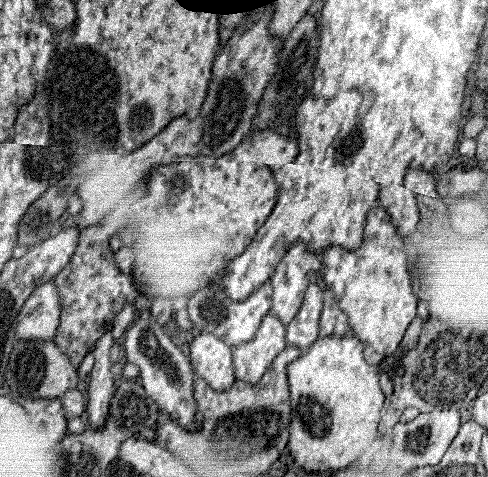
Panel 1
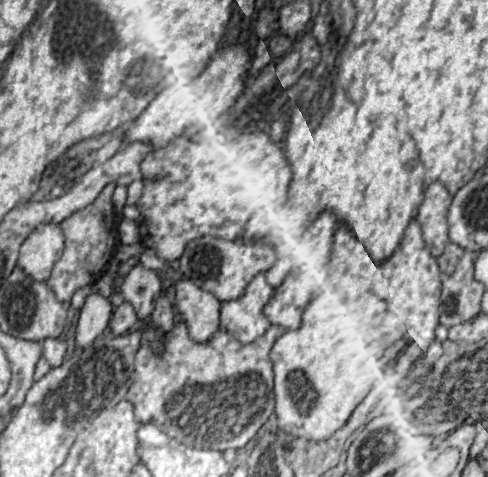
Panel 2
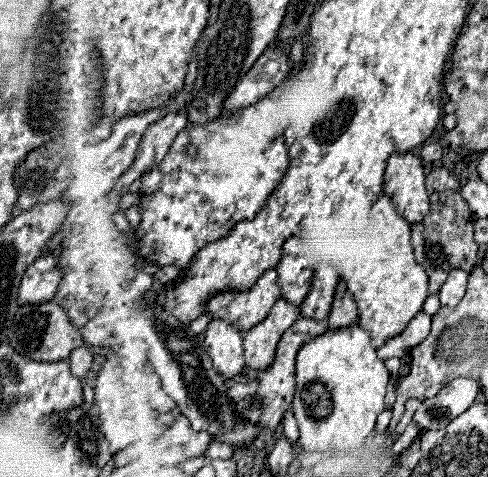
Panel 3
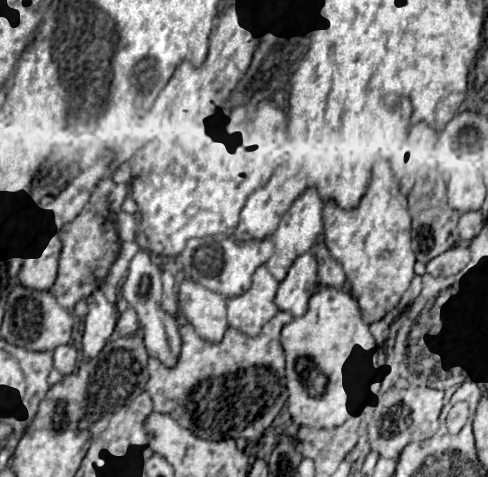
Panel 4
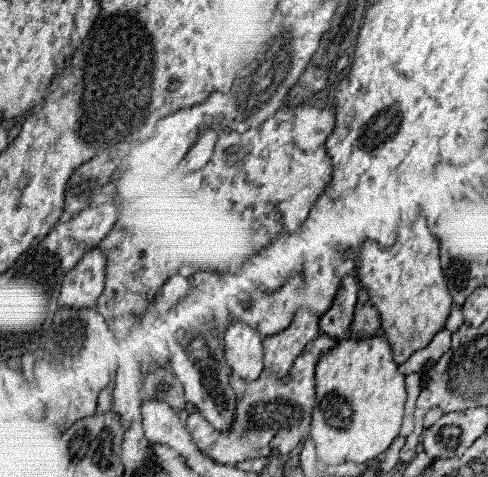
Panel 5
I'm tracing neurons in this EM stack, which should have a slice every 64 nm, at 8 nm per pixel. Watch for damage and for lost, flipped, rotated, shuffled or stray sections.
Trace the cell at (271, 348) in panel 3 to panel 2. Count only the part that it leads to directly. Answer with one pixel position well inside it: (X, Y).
(242, 317)

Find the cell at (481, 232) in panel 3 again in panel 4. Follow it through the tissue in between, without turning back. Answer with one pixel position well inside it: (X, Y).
(470, 225)

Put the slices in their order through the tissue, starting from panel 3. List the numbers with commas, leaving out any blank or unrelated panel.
3, 5, 1, 4, 2

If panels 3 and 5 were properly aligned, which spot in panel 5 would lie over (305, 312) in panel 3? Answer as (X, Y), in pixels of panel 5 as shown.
(327, 328)

